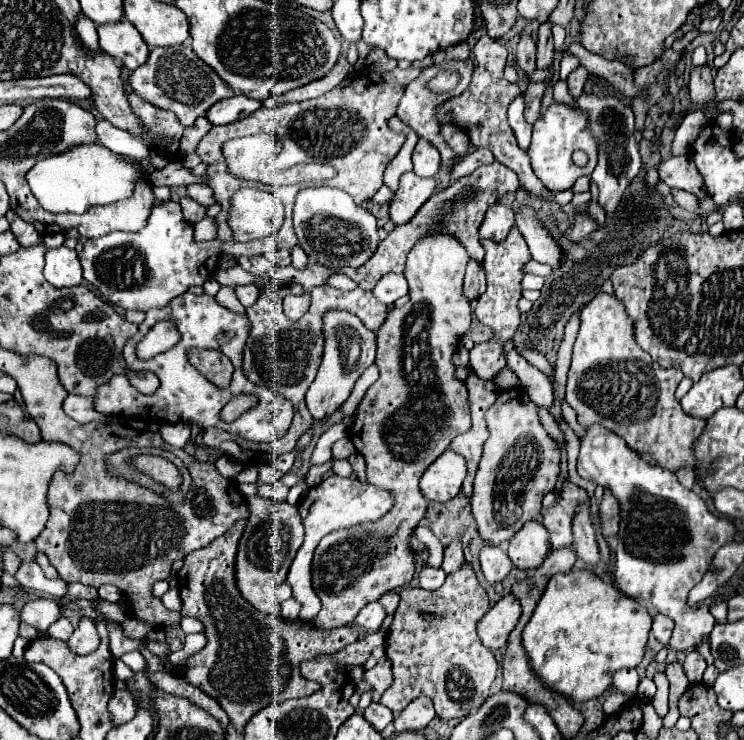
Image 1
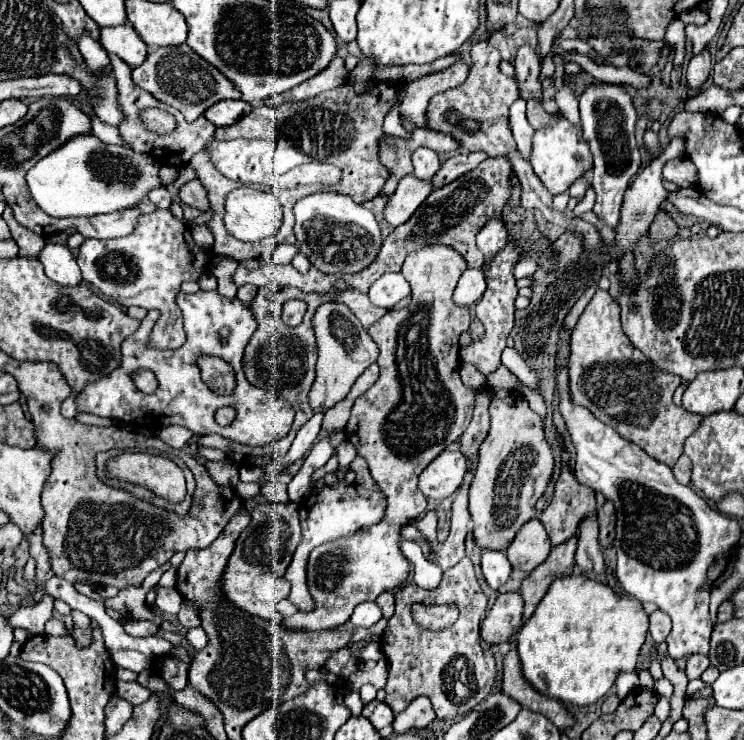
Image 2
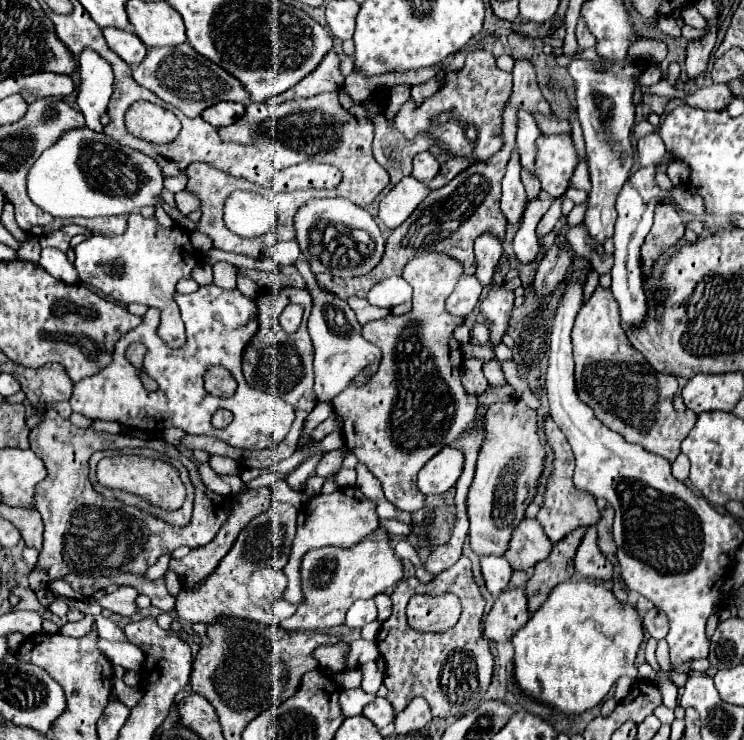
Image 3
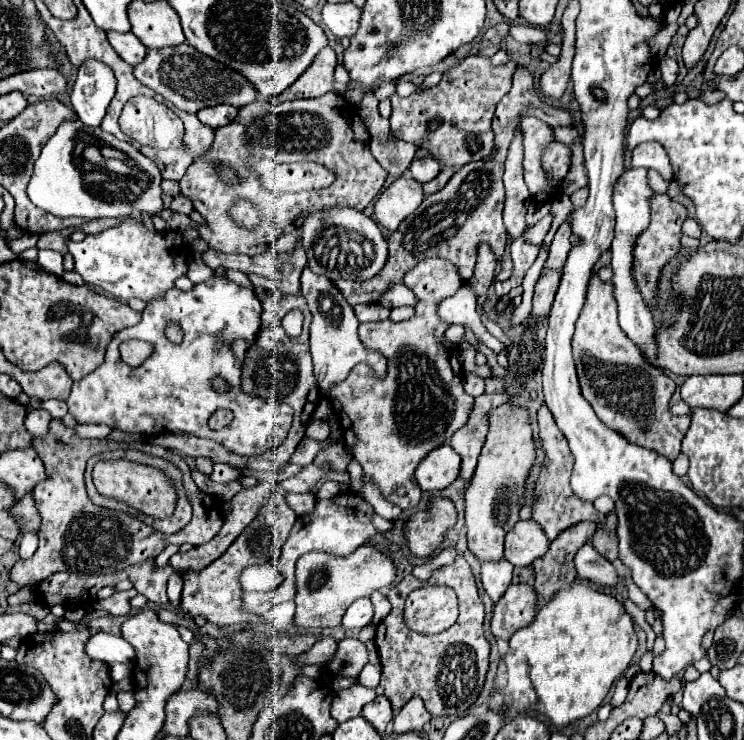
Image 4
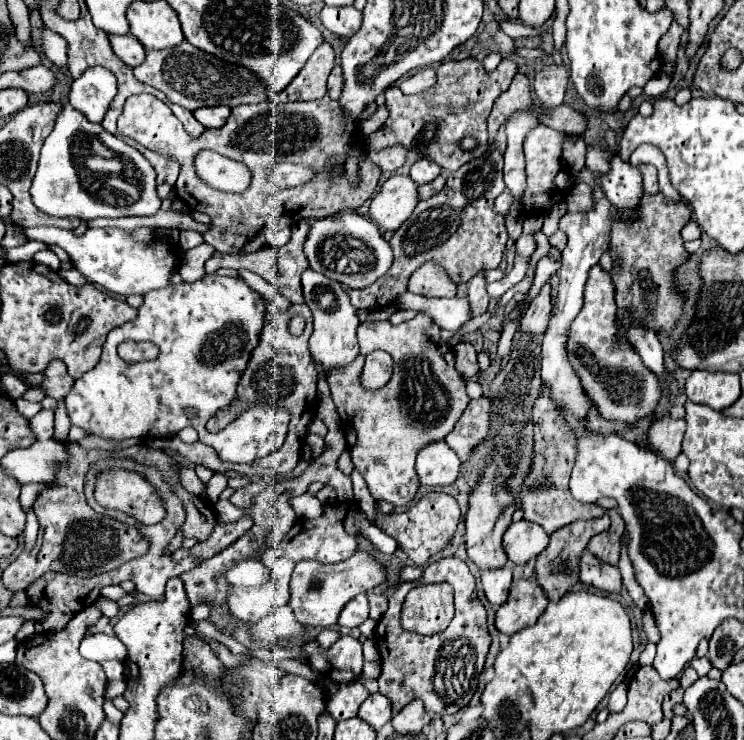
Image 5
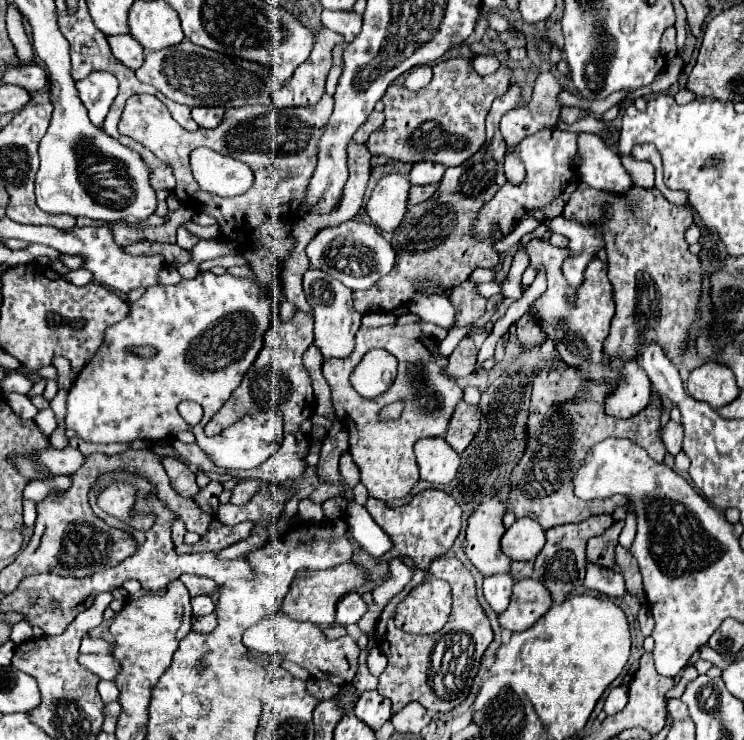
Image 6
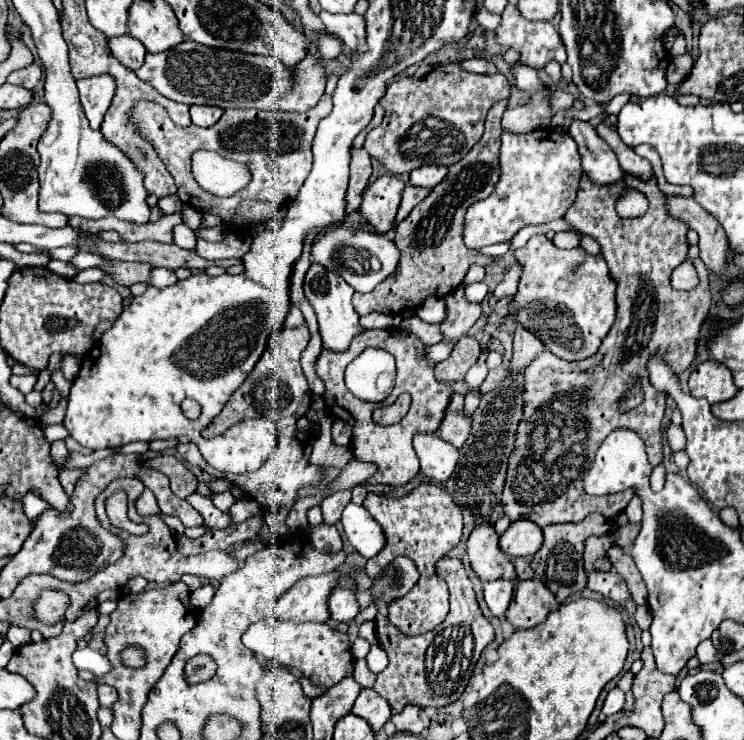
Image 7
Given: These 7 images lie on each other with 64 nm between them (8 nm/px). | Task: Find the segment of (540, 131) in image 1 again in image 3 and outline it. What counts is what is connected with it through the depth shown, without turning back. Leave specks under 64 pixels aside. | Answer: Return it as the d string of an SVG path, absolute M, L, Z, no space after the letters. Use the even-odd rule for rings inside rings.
M544 134L538 138L536 146L536 176L542 182L542 188L554 198L564 196L578 162L570 134Z

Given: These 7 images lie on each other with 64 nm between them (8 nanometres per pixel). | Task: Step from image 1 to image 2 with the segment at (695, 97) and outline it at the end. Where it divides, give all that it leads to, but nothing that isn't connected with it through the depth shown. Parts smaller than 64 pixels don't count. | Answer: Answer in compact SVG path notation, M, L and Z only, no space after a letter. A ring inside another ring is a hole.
M706 46L700 54L692 56L692 60L690 60L688 68L686 68L688 86L690 86L690 88L700 88L700 86L706 82L710 70L712 70L712 60L710 60L710 50L708 50L708 46Z

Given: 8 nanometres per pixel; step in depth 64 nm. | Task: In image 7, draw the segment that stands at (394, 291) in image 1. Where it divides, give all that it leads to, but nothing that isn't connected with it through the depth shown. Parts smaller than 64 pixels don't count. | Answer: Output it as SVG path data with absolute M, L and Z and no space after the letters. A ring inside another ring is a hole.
M430 296L424 304L416 308L416 316L420 316L424 322L440 324L444 320L444 300Z

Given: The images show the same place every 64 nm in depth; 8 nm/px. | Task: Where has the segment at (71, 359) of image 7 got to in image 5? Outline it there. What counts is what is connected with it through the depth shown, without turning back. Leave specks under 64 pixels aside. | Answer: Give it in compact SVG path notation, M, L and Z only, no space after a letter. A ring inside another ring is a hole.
M52 360L50 366L46 368L46 380L42 386L46 388L48 396L66 396L74 384L72 376L68 376L68 370L64 368L62 360Z

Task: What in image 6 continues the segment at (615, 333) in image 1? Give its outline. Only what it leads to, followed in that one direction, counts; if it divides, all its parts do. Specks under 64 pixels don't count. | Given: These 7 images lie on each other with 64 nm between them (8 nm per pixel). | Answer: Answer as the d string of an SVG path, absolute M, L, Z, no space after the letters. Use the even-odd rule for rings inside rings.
M542 238L530 240L524 248L530 258L530 266L536 272L544 270L546 280L548 280L546 292L542 296L538 296L530 306L530 310L536 308L536 312L540 312L540 324L544 324L544 334L552 336L556 352L564 362L580 364L580 366L584 366L584 364L594 366L594 374L588 374L588 378L590 380L604 378L606 372L600 366L602 342L608 336L608 328L610 328L610 322L614 316L614 292L612 292L612 284L606 276L606 272L608 272L606 264L600 258L596 258L596 260L592 260L592 264L588 264L588 268L584 270L584 284L580 284L580 290L576 290L576 304L572 304L572 308L568 308L568 298L564 296L564 292L568 292L568 280L564 280L564 274L560 272L564 260L568 258L568 250L556 248L548 240L542 240ZM634 364L626 366L628 368L626 384L616 388L616 392L612 396L608 396L608 400L606 400L606 412L610 416L630 418L636 412L640 412L642 408L646 408L646 404L650 400L652 386L650 386L646 372L642 368L632 368L632 366ZM670 422L666 424L662 430L662 440L664 440L664 446L666 450L676 456L680 450L682 450L682 438L684 438L684 430L682 430L682 424L676 424L676 422Z

